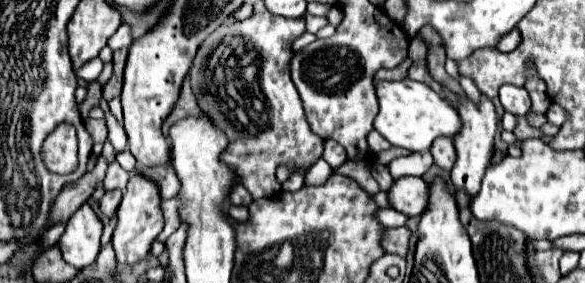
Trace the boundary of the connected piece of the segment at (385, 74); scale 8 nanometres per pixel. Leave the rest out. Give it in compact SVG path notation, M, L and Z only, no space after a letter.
M406 59L406 61L404 61L400 67L396 67L396 69L380 69L380 71L376 73L376 77L374 77L374 83L380 83L380 81L400 81L400 79L404 79L410 65L412 65L412 61Z

